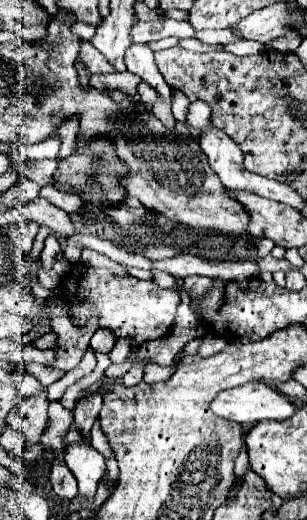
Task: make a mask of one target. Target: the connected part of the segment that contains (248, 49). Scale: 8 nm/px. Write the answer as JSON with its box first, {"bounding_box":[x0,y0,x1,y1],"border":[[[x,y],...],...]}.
{"bounding_box":[224,41,266,57],"border":[[[236,41],[232,45],[224,45],[226,51],[230,51],[232,55],[244,57],[244,55],[254,55],[254,53],[262,53],[266,47],[258,41]]]}

